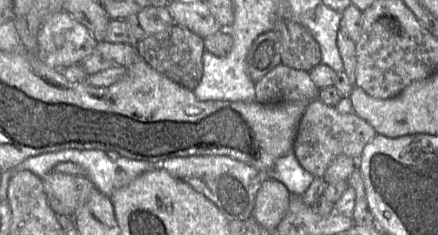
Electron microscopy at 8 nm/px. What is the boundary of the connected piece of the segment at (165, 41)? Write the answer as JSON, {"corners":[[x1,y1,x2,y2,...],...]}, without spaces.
{"corners":[[176,23,166,30,143,38,135,44,138,55,160,74,193,90,203,76,204,38]]}

